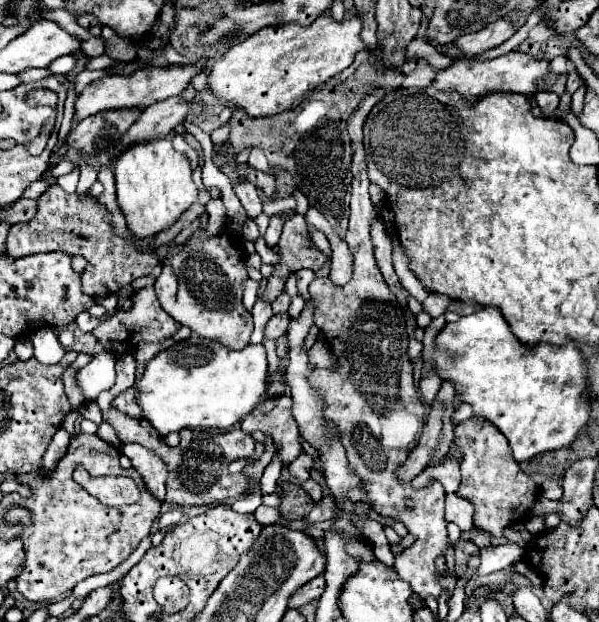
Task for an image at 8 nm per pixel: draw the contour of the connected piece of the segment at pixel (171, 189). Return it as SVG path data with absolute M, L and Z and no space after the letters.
M164 136L152 142L136 142L126 146L114 160L114 178L118 206L126 216L128 230L136 238L150 238L162 232L166 226L178 220L178 216L196 202L198 190L192 182L190 158L176 152L172 146L172 136Z

